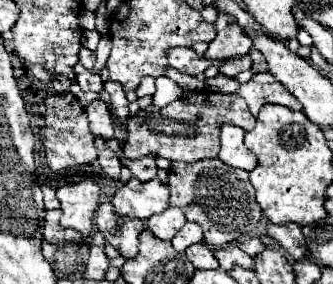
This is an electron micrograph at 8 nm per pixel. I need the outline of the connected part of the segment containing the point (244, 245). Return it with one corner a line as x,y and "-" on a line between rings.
248,237
244,241
240,241
238,245
242,251
246,251
250,257
256,257
258,253
262,253
266,249
266,245
260,241
260,237

